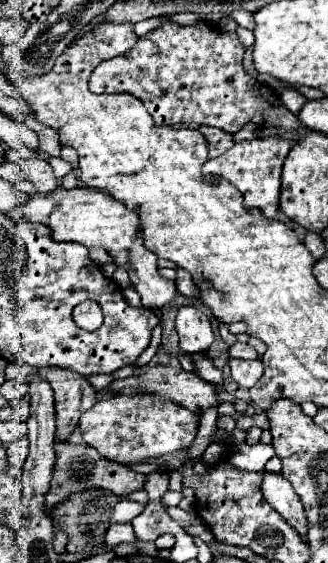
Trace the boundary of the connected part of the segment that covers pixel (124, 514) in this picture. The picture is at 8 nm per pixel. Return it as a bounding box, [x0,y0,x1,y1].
[110,498,144,526]

